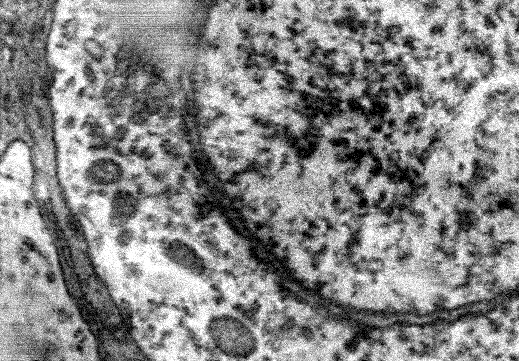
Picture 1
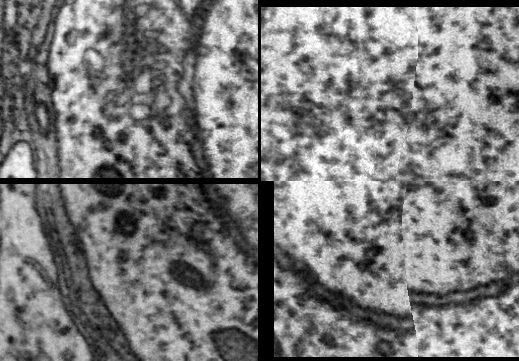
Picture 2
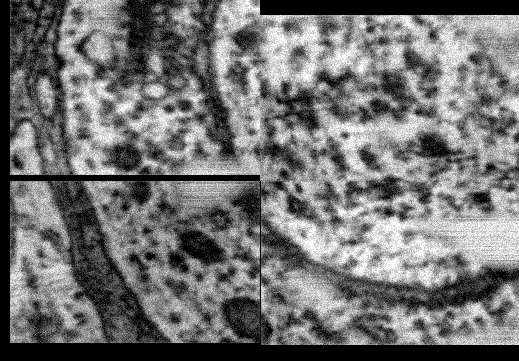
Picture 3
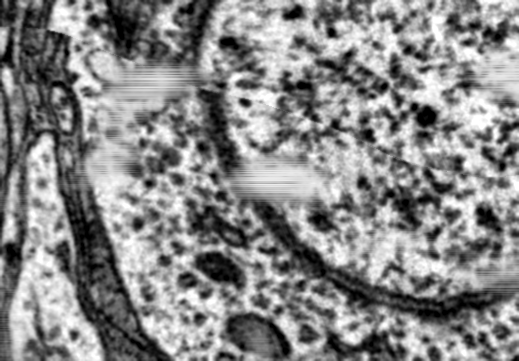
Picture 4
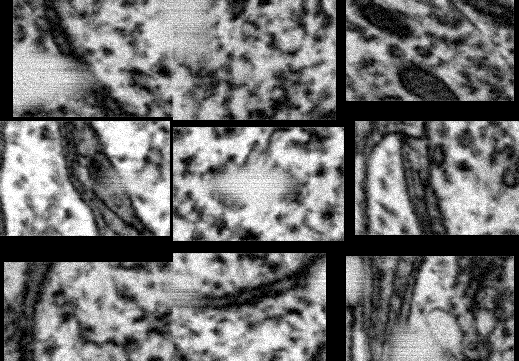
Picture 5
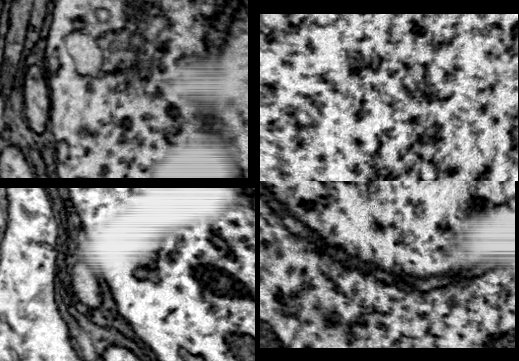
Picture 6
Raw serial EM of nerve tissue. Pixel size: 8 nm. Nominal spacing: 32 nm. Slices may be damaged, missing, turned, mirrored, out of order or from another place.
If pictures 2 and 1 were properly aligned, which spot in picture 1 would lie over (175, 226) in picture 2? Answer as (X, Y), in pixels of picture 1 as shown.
(178, 208)

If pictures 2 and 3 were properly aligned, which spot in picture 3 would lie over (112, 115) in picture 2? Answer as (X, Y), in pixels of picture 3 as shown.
(123, 94)

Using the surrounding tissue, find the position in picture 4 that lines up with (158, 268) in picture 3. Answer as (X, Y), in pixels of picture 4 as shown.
(164, 287)

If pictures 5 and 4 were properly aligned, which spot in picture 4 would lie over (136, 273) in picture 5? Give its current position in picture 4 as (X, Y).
(315, 21)

